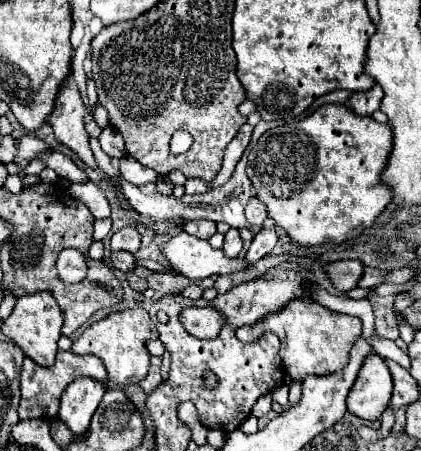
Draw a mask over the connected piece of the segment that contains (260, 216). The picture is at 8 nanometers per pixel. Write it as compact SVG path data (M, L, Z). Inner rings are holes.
M253 196L253 198L247 202L245 216L247 216L247 220L249 220L251 226L261 228L261 226L263 226L263 220L267 218L267 208L263 208L263 202L259 202L259 200Z

